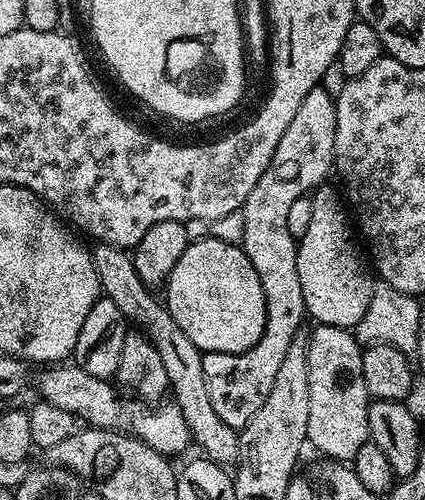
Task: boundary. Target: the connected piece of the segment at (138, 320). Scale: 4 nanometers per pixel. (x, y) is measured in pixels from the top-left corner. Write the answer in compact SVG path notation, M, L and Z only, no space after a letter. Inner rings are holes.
M97 243L91 249L94 270L98 270L98 282L100 291L118 310L122 310L125 320L139 326L148 341L158 350L162 358L162 366L166 369L168 387L178 410L182 410L182 418L186 418L186 426L192 435L191 443L201 448L203 455L221 466L235 465L240 459L240 437L237 429L226 426L218 413L214 411L214 405L206 395L206 377L202 374L202 353L186 334L182 334L182 326L174 322L170 310L163 303L155 300L148 285L138 278L138 270L134 270L132 252ZM136 323L136 324L135 324ZM141 324L141 325L140 325ZM173 395L173 396L172 396Z

